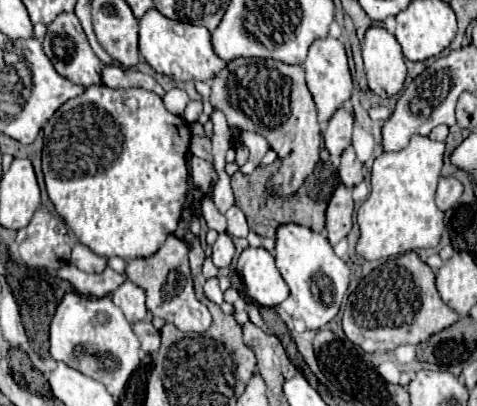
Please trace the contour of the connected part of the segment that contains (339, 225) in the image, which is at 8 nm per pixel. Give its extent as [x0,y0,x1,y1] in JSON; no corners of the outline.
[326,185,354,245]

